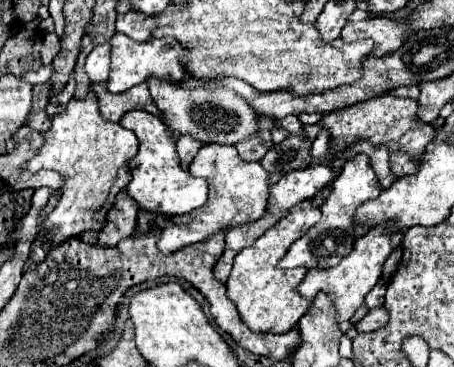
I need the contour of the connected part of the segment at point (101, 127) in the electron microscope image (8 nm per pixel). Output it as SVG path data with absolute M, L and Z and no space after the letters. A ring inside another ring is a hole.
M90 89L84 99L70 99L66 109L52 117L52 127L44 133L44 137L44 147L24 167L32 173L40 169L54 169L64 175L66 183L62 185L58 205L44 221L48 235L38 235L36 241L48 241L52 245L88 229L98 231L106 221L106 213L110 211L114 197L128 185L128 163L138 151L136 135L124 129L120 123L108 123L100 115L94 89Z

